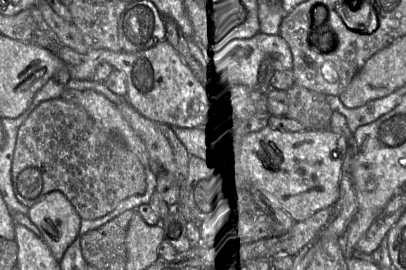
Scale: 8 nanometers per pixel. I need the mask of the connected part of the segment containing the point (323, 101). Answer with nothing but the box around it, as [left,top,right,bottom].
[286,85,333,130]

